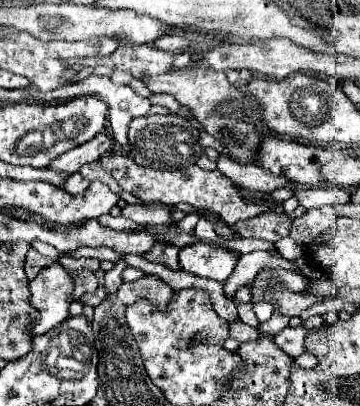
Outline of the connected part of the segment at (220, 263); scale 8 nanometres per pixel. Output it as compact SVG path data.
M196 243L180 251L180 265L184 271L199 277L226 283L236 266L236 255L236 251L218 251L210 245Z

